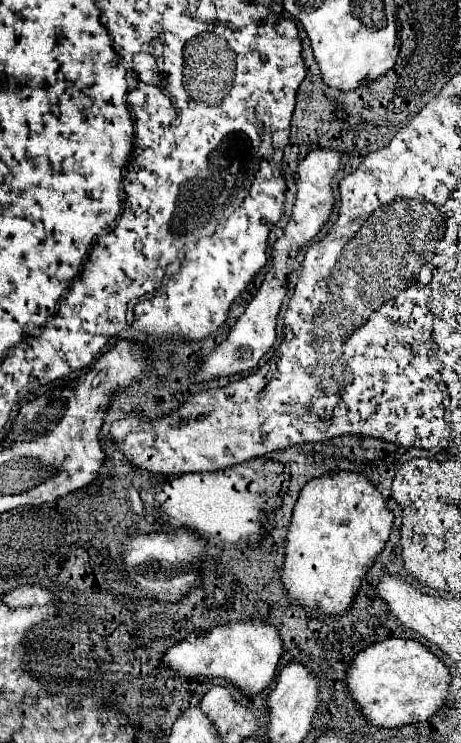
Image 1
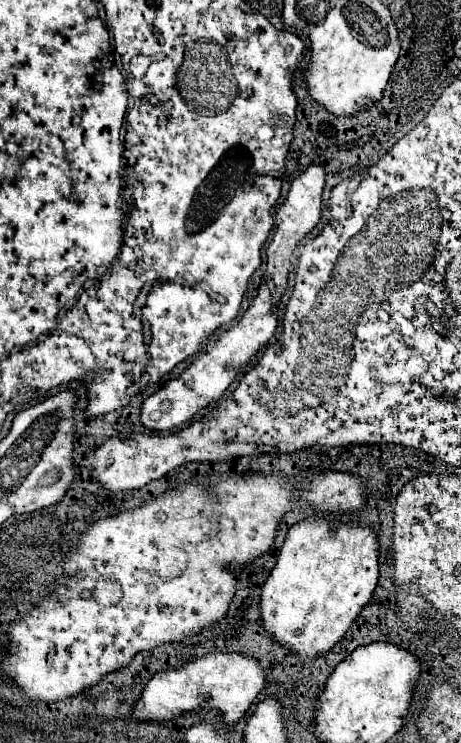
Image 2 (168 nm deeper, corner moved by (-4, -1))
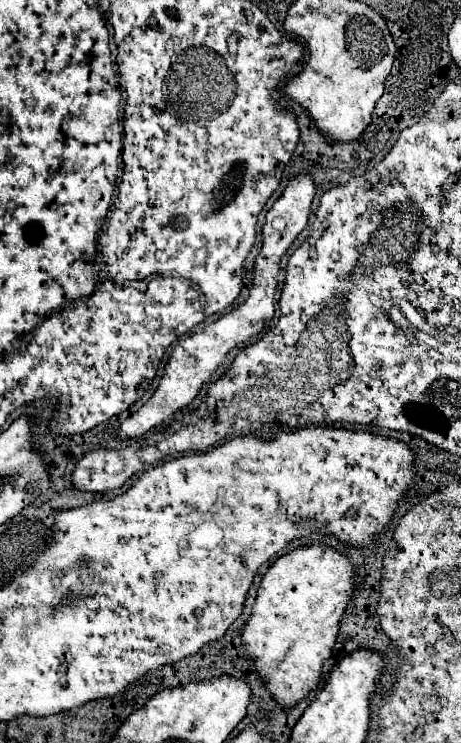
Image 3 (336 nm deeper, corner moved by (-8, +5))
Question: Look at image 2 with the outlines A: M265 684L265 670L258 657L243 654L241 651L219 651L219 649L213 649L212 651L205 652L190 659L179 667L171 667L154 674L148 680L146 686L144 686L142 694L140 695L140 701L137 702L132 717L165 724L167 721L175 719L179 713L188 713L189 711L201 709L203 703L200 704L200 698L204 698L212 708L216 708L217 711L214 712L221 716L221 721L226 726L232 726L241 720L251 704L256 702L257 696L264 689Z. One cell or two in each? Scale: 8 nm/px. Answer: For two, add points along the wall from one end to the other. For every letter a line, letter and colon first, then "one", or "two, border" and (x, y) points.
A: one

